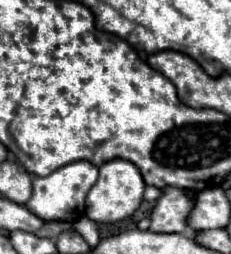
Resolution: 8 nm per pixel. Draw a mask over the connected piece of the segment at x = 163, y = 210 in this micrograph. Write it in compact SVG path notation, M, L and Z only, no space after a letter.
M164 188L162 198L152 210L152 232L180 232L188 234L186 216L192 208L192 202L186 192L180 188Z

